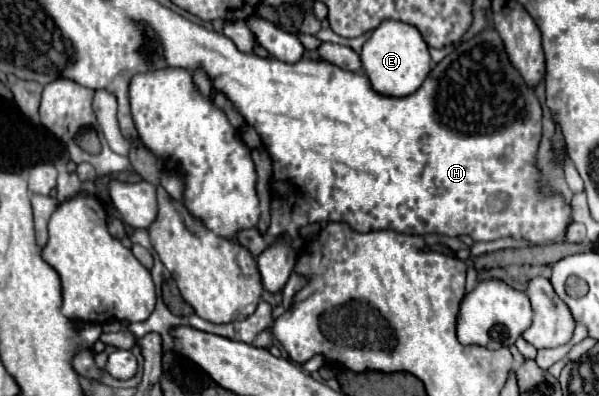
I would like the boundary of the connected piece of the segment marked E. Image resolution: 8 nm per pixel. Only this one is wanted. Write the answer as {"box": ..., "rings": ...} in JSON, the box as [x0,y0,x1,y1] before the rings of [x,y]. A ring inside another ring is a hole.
{"box":[361,21,431,97],"rings":[[[383,21],[371,33],[361,49],[361,63],[371,87],[387,97],[407,97],[415,93],[431,71],[431,57],[421,33],[415,27],[399,21]]]}

